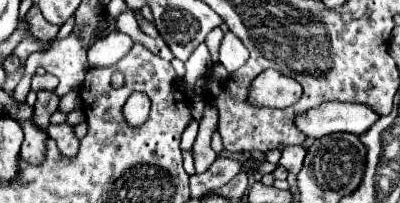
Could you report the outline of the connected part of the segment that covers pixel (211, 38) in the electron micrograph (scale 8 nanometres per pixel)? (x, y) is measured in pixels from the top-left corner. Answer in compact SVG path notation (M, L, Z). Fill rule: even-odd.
M213 28L209 34L207 34L207 40L205 40L205 44L207 44L207 48L209 48L209 52L211 52L211 58L213 58L213 62L217 62L219 60L219 44L221 44L221 38L223 38L224 33L221 28Z

